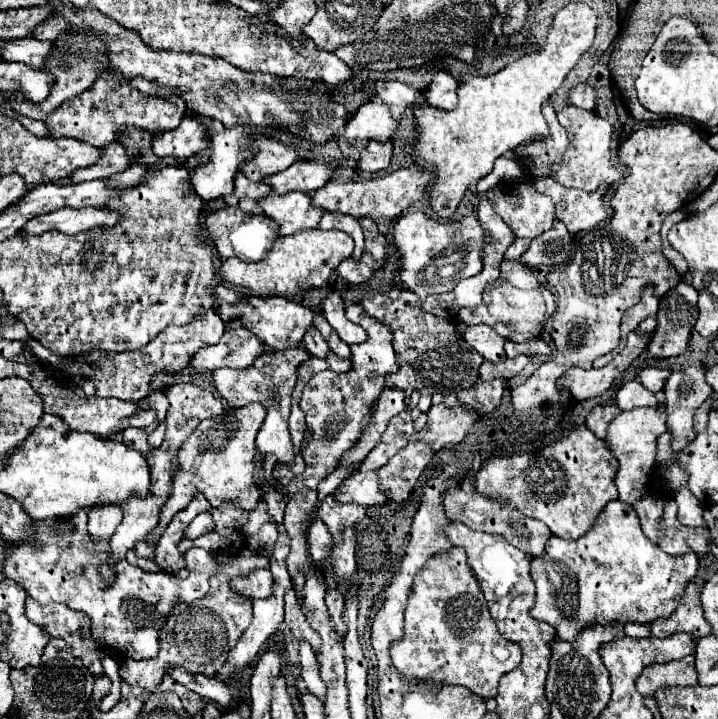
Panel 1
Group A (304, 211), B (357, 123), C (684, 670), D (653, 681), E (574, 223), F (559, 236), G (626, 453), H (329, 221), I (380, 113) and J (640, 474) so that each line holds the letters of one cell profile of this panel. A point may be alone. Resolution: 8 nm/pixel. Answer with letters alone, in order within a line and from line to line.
A
B I
C D
E
F
G J
H

